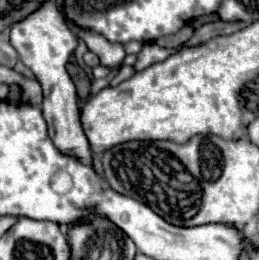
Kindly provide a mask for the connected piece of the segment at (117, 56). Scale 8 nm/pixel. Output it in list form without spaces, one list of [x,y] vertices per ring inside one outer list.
[[[68,23],[68,27],[76,35],[80,35],[80,39],[88,45],[90,51],[94,51],[100,57],[102,65],[118,67],[120,61],[124,59],[126,51],[120,43],[108,43],[108,39],[104,39],[104,35],[96,35],[96,31],[80,31],[80,27],[72,27],[72,23]]]

